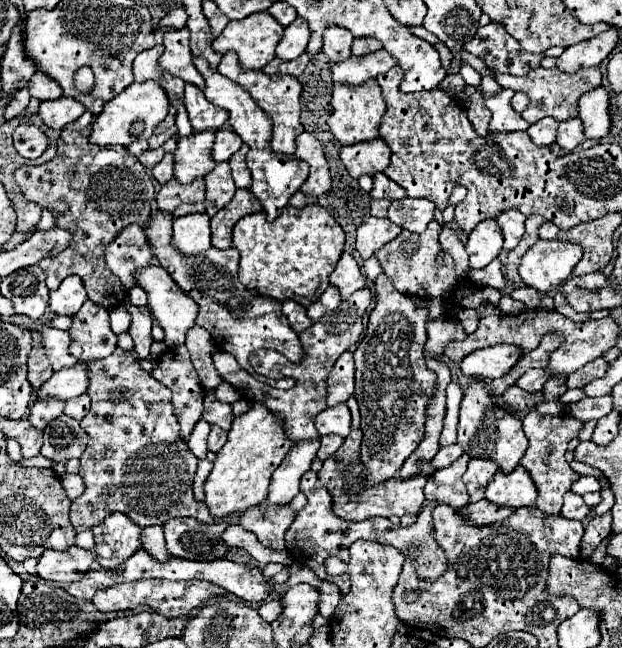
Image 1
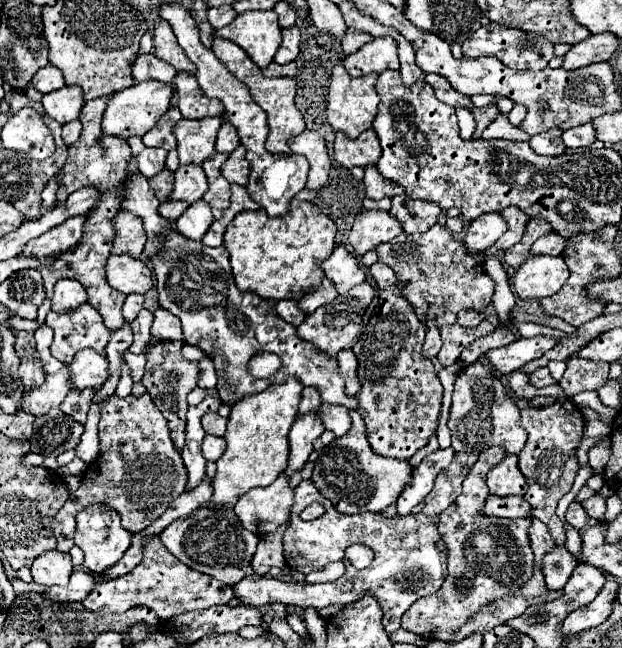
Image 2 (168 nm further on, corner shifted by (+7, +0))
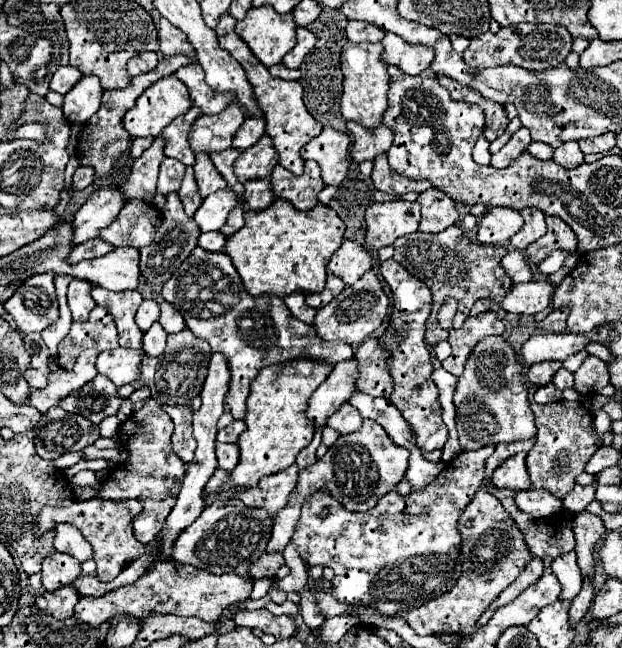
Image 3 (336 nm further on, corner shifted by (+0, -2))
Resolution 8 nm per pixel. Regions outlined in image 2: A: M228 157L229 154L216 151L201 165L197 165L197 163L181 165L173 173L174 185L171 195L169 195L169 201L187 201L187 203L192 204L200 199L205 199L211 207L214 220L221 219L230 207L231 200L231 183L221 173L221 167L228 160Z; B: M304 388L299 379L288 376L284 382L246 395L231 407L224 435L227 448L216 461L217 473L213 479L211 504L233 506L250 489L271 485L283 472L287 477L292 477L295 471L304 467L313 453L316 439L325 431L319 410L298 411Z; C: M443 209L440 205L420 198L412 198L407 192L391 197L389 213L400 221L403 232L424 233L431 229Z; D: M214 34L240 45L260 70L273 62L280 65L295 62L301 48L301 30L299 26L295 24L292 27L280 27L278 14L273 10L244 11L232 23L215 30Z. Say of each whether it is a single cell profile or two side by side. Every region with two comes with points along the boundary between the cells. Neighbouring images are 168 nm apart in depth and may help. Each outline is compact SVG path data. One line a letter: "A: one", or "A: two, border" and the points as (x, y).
A: two, border (202, 164), (201, 167), (208, 185), (202, 196), (203, 198)
B: two, border (298, 411), (287, 434), (289, 455), (284, 471)
C: one
D: two, border (282, 28), (280, 32), (281, 42), (273, 57), (273, 61)

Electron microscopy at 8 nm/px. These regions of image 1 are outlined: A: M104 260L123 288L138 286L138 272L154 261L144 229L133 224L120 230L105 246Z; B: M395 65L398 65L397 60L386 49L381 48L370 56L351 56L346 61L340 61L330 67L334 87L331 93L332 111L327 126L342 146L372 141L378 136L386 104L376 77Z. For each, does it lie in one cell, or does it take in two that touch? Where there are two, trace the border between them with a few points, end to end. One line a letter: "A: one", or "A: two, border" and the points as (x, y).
A: one
B: two, border (375, 78), (368, 78), (358, 85), (334, 84)

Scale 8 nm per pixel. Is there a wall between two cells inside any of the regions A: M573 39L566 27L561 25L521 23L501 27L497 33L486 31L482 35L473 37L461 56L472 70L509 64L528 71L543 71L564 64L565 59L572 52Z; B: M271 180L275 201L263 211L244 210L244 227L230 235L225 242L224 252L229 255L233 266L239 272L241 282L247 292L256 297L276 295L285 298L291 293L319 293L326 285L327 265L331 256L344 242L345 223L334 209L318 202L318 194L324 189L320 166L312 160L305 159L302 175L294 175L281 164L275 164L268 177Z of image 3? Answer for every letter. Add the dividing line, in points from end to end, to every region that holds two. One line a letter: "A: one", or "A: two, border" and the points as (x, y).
A: one
B: two, border (276, 198), (283, 198), (299, 211), (310, 209), (315, 204), (318, 204)

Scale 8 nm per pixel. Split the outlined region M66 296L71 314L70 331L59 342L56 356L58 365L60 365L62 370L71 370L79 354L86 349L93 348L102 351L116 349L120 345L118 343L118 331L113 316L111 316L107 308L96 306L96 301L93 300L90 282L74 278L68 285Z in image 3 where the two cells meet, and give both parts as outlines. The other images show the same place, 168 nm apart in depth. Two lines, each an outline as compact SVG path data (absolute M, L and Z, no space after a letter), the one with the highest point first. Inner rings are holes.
M74 278L68 285L66 296L71 314L71 322L87 321L91 310L96 306L90 282Z
M95 306L87 321L71 322L70 331L59 342L56 353L62 370L71 370L77 357L88 348L110 350L119 347L118 331L107 308Z

